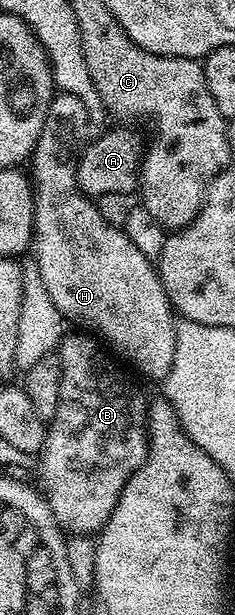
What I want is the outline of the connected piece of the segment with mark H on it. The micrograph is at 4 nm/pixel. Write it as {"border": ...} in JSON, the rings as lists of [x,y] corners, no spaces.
{"border":[[[56,94],[29,160],[29,167],[35,170],[33,258],[41,273],[41,281],[45,281],[45,289],[49,289],[49,297],[53,297],[53,305],[57,305],[68,324],[76,323],[79,326],[76,328],[98,337],[120,360],[128,359],[145,378],[163,381],[169,369],[173,369],[173,353],[177,353],[177,315],[167,300],[167,291],[161,285],[152,256],[141,253],[122,227],[109,225],[94,202],[77,185],[77,165],[89,139],[87,130],[89,124],[85,105],[72,95]]]}

